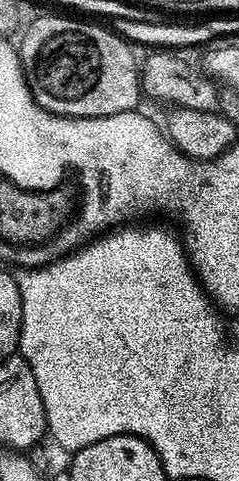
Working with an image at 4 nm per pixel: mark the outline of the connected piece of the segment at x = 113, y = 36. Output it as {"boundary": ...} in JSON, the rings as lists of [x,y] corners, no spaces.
{"boundary":[[[40,16],[37,20],[32,20],[28,24],[28,29],[24,32],[24,37],[18,43],[20,54],[20,65],[24,67],[24,77],[28,83],[28,88],[35,98],[36,104],[45,108],[47,112],[52,112],[56,116],[77,116],[78,118],[98,118],[99,116],[109,116],[110,114],[122,114],[123,112],[135,112],[141,107],[140,98],[142,99],[141,77],[138,75],[138,60],[132,53],[133,45],[119,36],[111,27],[103,28],[100,24],[87,24],[84,20],[71,20],[68,16]]]}

